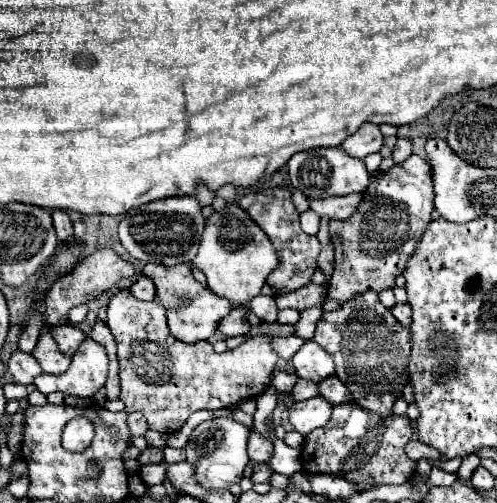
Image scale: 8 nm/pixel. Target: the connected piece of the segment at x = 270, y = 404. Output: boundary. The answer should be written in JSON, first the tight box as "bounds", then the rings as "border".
{"bounds":[253,386,277,440],"border":[[[269,386],[269,388],[257,398],[257,412],[255,412],[255,424],[253,424],[255,432],[267,436],[269,440],[273,440],[273,432],[269,432],[269,428],[267,428],[267,424],[265,424],[265,418],[269,418],[269,416],[273,414],[275,406],[277,406],[277,390]]]}

